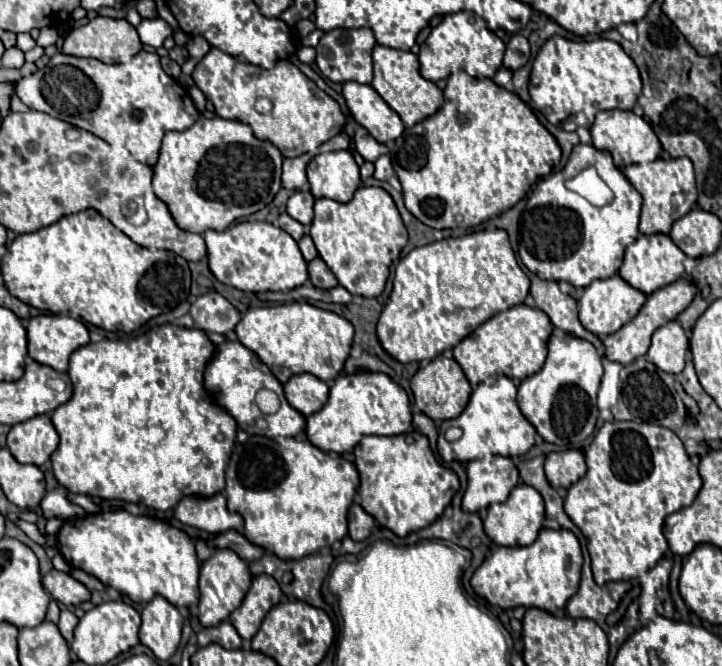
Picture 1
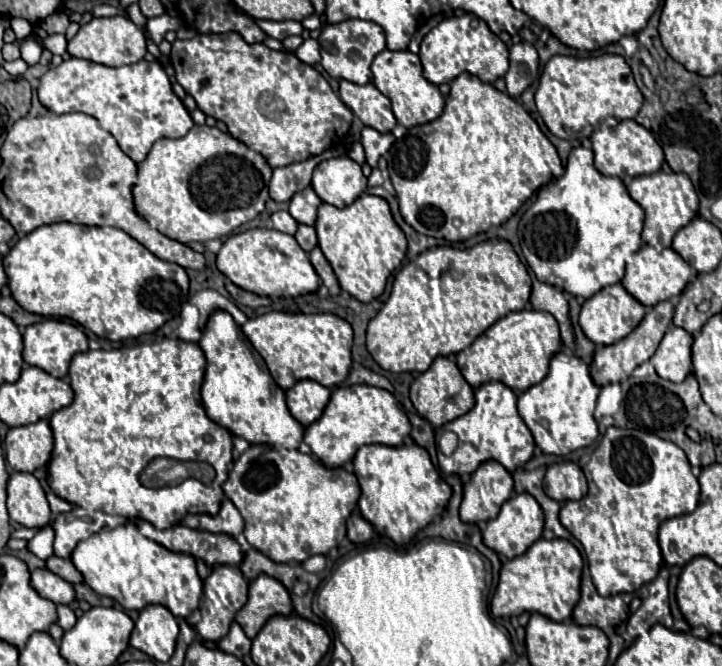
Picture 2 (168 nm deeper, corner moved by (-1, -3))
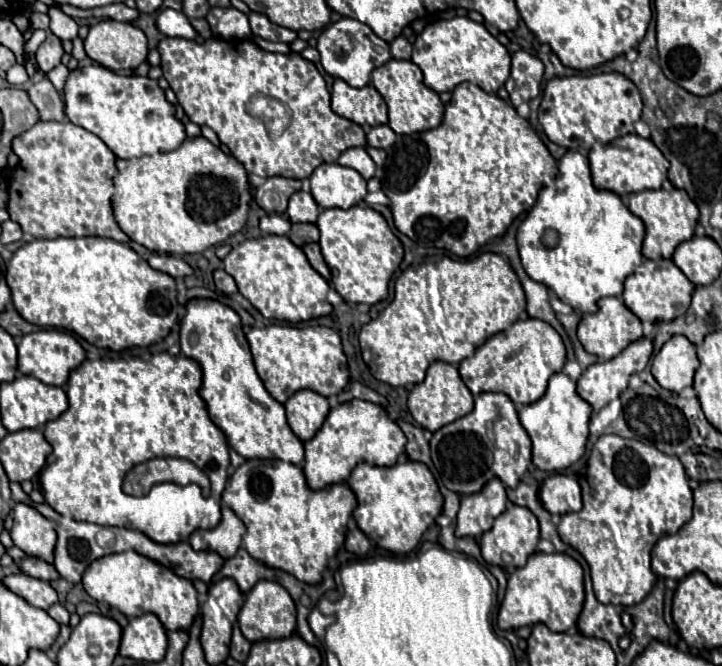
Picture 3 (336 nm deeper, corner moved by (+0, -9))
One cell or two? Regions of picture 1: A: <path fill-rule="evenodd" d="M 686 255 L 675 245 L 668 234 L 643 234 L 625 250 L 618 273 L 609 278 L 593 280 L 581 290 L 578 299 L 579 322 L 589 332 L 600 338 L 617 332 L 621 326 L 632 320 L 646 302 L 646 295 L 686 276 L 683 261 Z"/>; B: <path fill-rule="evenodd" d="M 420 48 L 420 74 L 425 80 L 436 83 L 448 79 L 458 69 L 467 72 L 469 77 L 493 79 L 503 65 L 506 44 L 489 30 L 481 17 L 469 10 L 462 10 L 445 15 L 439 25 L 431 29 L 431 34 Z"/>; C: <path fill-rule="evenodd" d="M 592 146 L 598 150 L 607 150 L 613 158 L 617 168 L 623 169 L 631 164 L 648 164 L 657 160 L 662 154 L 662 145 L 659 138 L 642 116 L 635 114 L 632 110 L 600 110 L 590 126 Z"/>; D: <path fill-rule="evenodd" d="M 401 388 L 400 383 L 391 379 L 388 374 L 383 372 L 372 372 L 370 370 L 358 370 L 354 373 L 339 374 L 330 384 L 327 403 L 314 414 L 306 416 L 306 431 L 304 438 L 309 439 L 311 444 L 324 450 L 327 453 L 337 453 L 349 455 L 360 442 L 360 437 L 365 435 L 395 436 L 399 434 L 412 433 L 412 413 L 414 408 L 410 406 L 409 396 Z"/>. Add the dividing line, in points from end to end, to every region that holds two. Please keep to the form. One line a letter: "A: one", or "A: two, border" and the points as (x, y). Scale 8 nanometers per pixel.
A: two, border (618, 272), (630, 285), (646, 294)
B: one
C: one
D: one

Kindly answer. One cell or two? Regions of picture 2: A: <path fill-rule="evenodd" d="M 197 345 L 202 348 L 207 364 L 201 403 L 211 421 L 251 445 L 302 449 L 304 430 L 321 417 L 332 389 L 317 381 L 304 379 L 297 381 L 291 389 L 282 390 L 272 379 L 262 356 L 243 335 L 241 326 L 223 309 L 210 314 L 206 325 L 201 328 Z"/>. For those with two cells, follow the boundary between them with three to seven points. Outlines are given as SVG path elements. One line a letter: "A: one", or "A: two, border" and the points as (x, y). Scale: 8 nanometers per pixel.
A: two, border (285, 390), (284, 397), (287, 409), (304, 428)

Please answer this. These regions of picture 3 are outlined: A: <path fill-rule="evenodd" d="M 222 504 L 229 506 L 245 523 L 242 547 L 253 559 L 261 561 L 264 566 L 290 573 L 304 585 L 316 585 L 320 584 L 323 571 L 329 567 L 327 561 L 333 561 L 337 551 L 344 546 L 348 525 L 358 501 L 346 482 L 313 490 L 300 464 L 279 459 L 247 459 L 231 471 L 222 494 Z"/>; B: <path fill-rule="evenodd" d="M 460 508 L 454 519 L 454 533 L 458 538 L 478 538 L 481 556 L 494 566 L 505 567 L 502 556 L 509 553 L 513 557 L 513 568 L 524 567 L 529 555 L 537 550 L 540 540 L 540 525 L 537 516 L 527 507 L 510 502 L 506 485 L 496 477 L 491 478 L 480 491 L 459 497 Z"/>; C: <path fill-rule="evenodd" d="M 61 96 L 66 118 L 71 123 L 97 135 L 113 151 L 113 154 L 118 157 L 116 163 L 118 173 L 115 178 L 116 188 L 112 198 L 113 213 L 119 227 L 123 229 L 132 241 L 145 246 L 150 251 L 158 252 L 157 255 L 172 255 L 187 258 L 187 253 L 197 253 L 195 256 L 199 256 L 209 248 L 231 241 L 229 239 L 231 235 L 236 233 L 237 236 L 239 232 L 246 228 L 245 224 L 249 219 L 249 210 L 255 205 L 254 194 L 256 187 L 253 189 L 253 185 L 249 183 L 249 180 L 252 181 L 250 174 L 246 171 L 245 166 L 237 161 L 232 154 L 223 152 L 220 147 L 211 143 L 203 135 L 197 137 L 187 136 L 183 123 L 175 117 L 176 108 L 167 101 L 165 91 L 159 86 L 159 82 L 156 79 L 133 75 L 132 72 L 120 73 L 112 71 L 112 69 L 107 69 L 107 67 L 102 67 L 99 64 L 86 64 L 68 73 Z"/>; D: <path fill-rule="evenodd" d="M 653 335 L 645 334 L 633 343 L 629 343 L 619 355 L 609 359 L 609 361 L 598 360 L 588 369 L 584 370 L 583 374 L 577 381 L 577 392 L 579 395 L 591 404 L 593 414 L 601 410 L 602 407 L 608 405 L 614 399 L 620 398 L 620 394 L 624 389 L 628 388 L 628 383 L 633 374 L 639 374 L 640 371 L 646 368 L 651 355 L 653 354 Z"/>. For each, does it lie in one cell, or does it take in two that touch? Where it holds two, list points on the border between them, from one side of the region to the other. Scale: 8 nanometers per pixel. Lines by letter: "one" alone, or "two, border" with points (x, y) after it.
A: one
B: two, border (509, 501), (489, 529), (478, 538)
C: two, border (188, 138), (172, 150), (156, 152), (154, 154), (143, 154), (132, 158), (118, 158)
D: one

